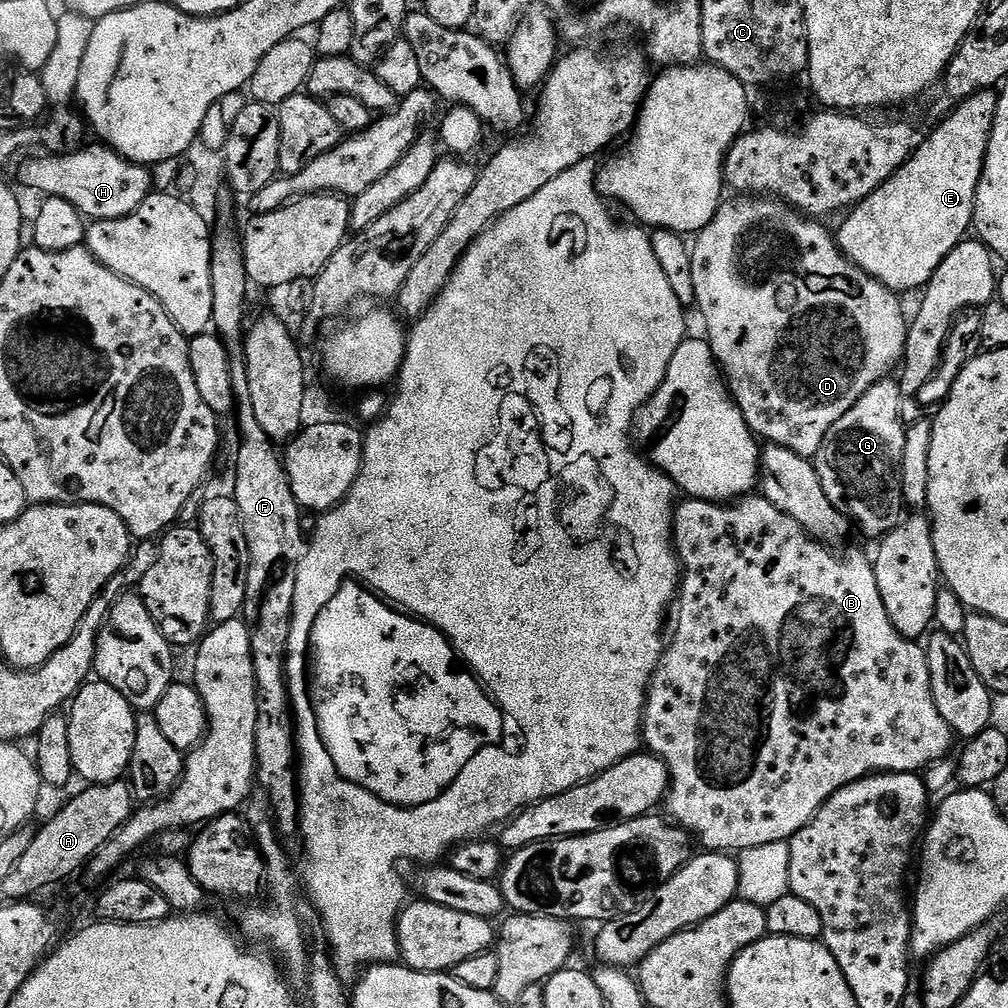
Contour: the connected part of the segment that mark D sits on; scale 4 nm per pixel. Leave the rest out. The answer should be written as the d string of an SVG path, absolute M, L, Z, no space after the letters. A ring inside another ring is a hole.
M736 198L721 203L715 218L703 228L695 237L692 249L692 265L694 266L694 294L696 295L695 307L700 308L700 316L704 319L704 328L708 345L724 374L728 385L728 391L732 399L742 410L750 430L761 441L768 444L777 444L786 450L794 450L794 454L815 457L816 452L822 446L822 438L874 386L879 380L885 379L892 367L903 361L904 347L906 346L906 334L909 321L904 320L904 308L900 305L901 297L892 292L886 286L882 286L874 277L868 276L852 261L848 260L840 247L836 245L836 237L830 231L823 228L821 221L809 218L791 208L776 198Z

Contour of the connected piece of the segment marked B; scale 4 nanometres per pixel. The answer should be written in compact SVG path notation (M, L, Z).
M749 494L735 502L717 502L714 500L694 500L684 498L677 503L672 517L672 539L676 549L676 555L680 561L682 569L682 579L678 589L678 608L680 604L680 613L676 616L676 633L670 636L670 643L665 647L660 660L656 663L656 669L652 671L652 680L648 683L648 698L644 702L644 722L642 725L642 744L653 756L657 756L661 762L668 767L668 795L666 797L666 808L668 804L667 815L679 827L683 828L685 833L696 835L696 840L704 850L714 852L726 852L729 854L739 854L753 848L754 846L766 846L770 842L787 842L791 840L802 826L806 826L818 814L818 810L828 799L838 790L850 786L855 780L878 772L915 772L927 769L928 765L936 760L943 760L949 755L948 751L952 748L954 734L938 714L938 706L934 706L934 694L930 686L930 670L928 669L928 653L917 641L907 640L898 630L894 630L894 622L890 622L890 614L886 614L886 606L882 602L882 594L878 594L878 582L876 581L876 569L873 561L864 552L848 552L845 556L839 556L839 551L833 550L829 545L813 540L805 532L790 514L778 510L762 494Z

